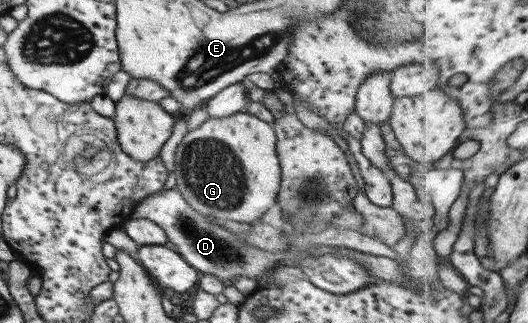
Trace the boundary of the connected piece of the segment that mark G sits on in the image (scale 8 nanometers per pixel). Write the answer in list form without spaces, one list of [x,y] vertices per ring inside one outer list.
[[[248,111],[208,118],[199,127],[189,131],[177,147],[174,162],[177,182],[174,188],[190,203],[194,211],[206,217],[214,217],[220,222],[235,221],[250,225],[259,222],[262,215],[277,204],[280,191],[281,167],[276,144],[273,126]]]

